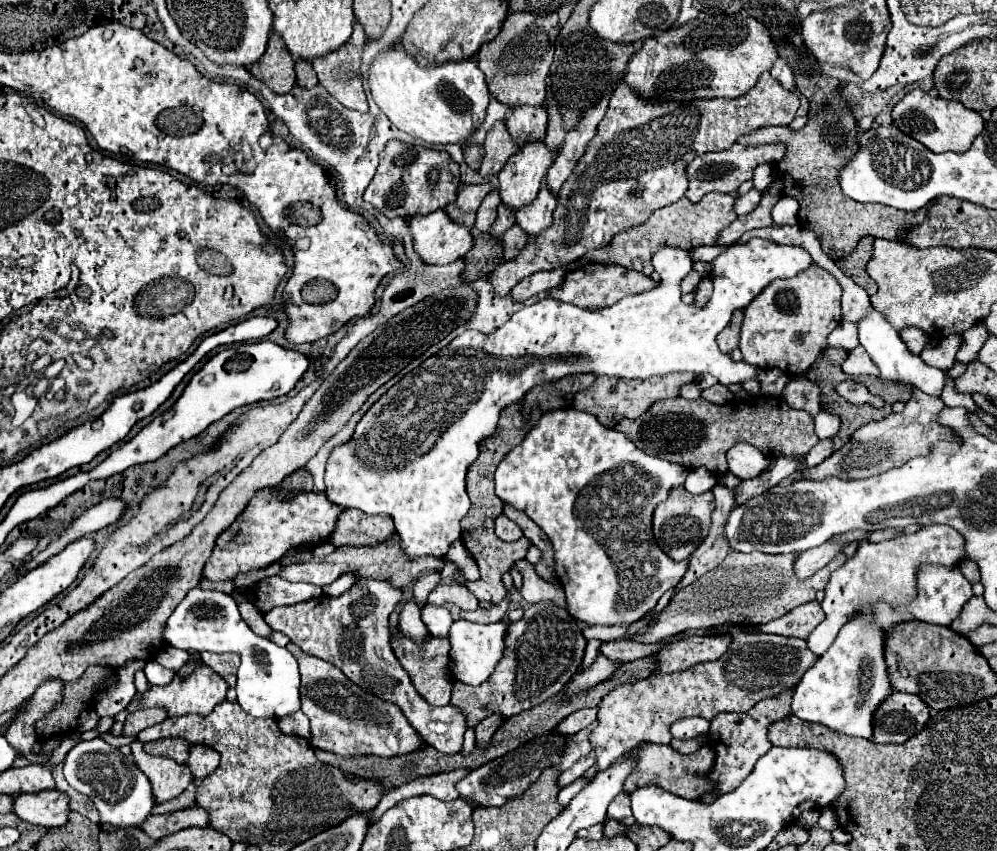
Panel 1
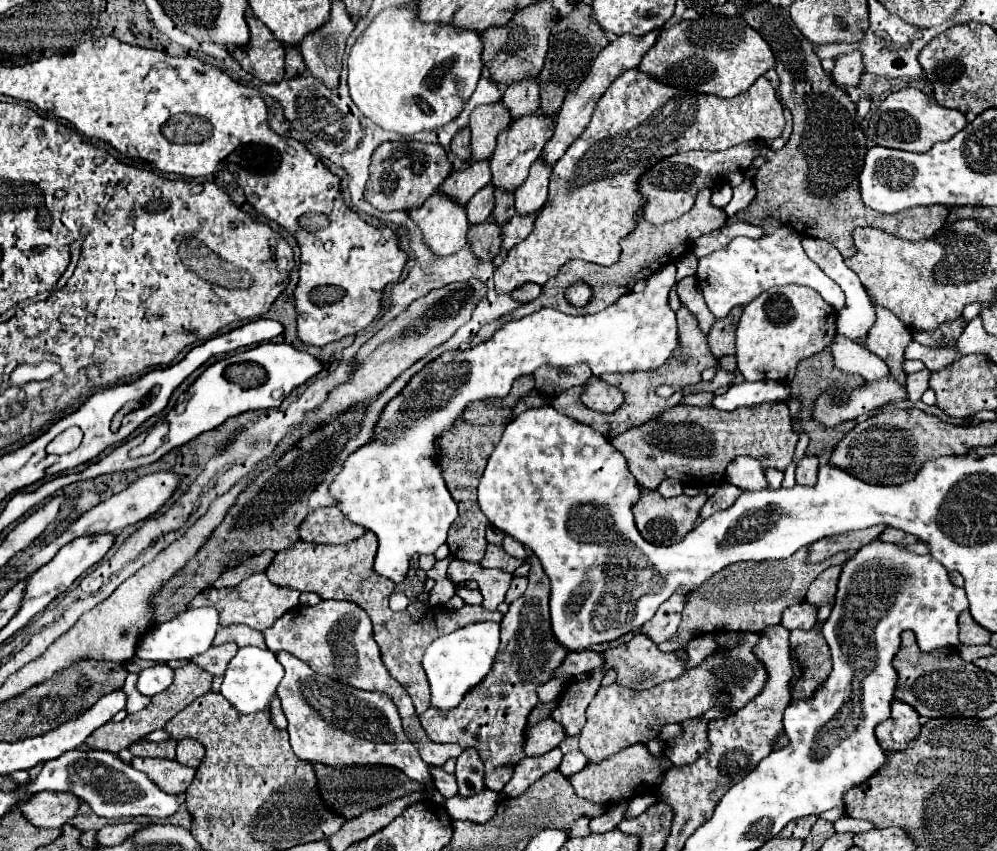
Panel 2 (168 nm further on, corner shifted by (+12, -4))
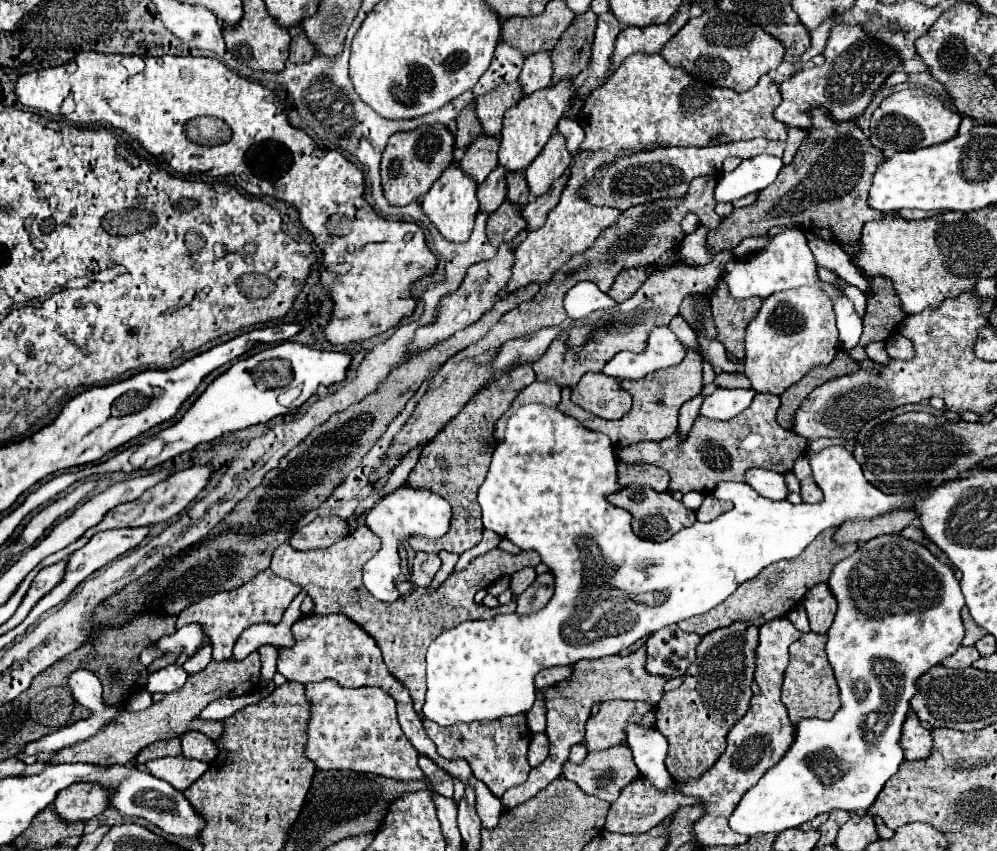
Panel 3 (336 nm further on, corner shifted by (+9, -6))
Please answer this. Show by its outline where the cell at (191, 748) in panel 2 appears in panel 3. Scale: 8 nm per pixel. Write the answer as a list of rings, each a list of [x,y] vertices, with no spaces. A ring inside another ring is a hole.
[[[188,730],[184,732],[184,736],[180,736],[180,740],[182,740],[182,754],[186,758],[194,758],[200,762],[212,762],[216,758],[218,750],[206,734],[200,734],[198,730]]]

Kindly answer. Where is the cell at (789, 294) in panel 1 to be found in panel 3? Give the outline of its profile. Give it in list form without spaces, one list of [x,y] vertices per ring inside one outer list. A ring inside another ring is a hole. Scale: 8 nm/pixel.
[[[818,286],[782,290],[762,302],[760,312],[746,326],[744,374],[756,392],[782,394],[816,364],[830,364],[836,356],[838,328],[830,298]]]

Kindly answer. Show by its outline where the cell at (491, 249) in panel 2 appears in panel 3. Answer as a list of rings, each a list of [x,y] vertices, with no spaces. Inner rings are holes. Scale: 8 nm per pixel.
[[[504,202],[496,212],[488,216],[486,236],[490,244],[494,244],[496,248],[502,242],[510,242],[522,230],[524,230],[524,220],[520,216],[520,206],[512,202]]]

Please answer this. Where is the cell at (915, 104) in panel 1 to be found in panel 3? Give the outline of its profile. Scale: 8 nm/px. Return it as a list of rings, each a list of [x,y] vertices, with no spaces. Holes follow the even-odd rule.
[[[900,90],[888,96],[872,114],[870,120],[870,142],[880,150],[902,152],[920,150],[940,142],[946,142],[958,134],[960,114],[946,108],[936,96],[924,90]]]

